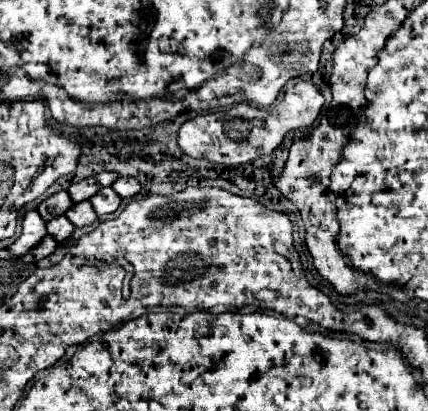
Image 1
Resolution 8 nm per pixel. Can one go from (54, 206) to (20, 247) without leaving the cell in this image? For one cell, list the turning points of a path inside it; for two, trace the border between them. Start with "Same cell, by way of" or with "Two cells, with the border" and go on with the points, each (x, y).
Two cells, with the border (36, 210), (39, 212), (39, 215), (41, 215), (41, 217), (47, 222)

